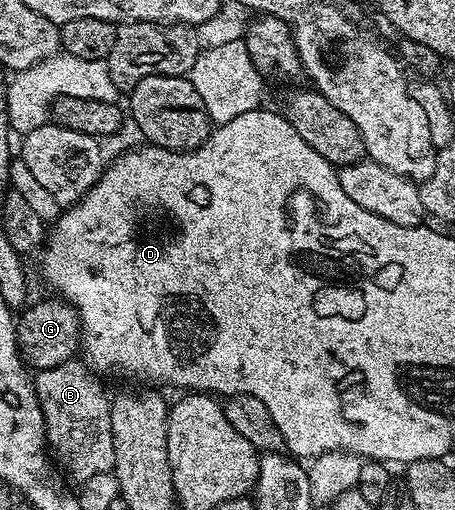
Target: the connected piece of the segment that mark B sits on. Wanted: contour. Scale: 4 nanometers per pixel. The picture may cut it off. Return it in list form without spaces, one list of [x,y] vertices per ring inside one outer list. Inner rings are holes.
[[[78,358],[38,372],[33,379],[37,401],[45,417],[50,454],[61,471],[63,466],[62,474],[72,475],[76,484],[84,483],[96,473],[109,473],[115,469],[111,399],[98,381],[86,362]]]

